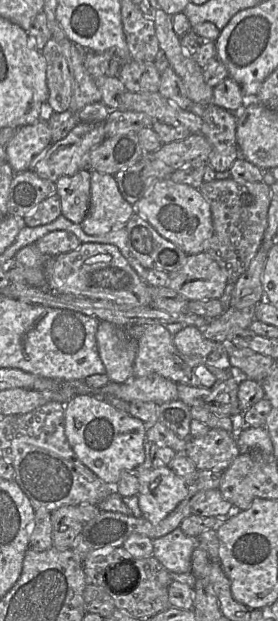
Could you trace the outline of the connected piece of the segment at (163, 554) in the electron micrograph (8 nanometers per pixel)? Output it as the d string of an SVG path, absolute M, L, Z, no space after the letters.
M178 527L153 540L153 556L170 572L190 573L191 557L197 539L189 537Z

